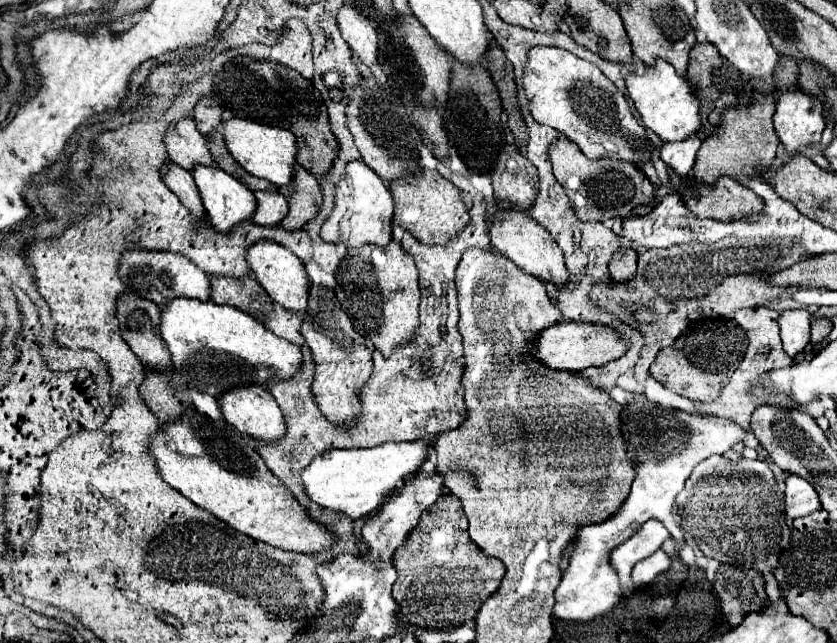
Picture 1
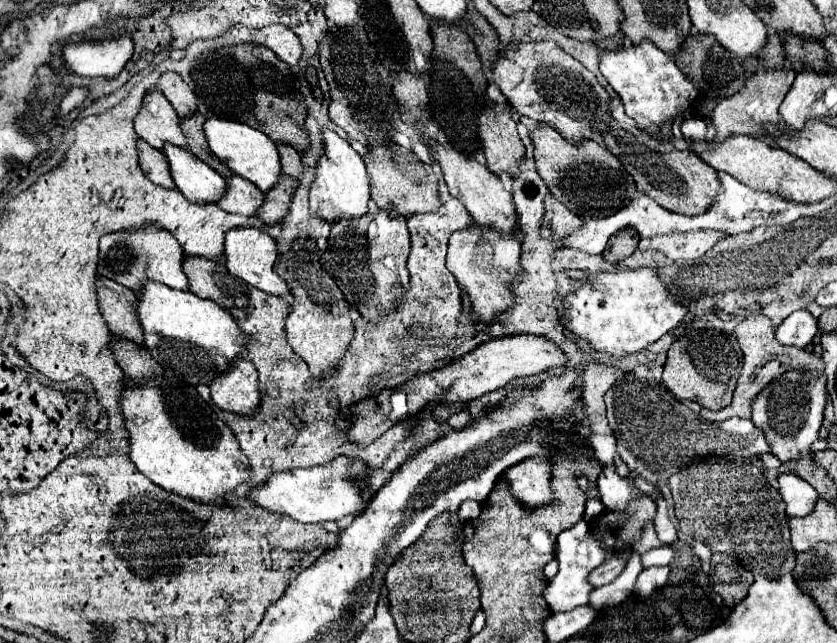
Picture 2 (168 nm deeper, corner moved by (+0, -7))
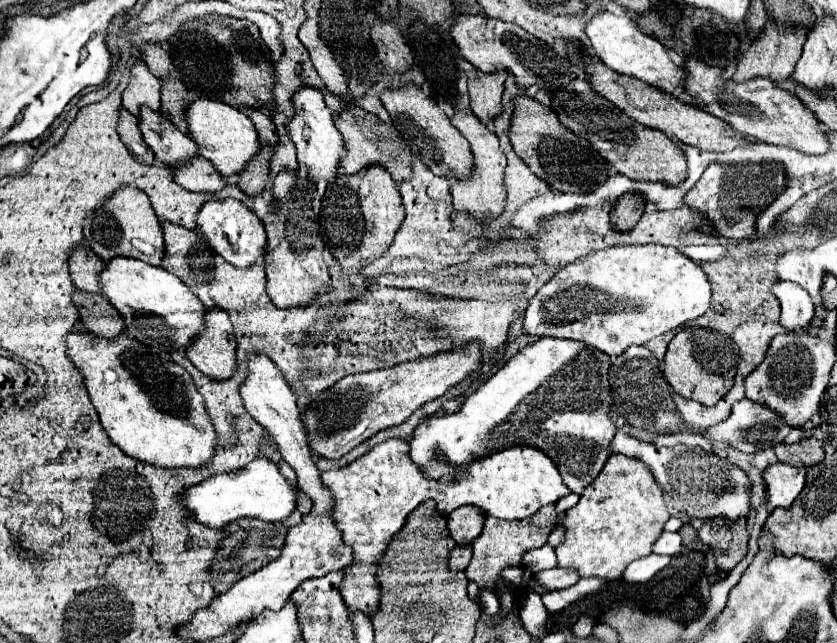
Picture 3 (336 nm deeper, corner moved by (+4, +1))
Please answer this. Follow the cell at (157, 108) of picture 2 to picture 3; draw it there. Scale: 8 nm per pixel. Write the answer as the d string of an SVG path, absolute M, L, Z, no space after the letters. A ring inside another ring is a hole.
M142 59L132 65L130 83L122 91L122 105L136 117L140 115L140 105L160 111L160 81L148 71Z

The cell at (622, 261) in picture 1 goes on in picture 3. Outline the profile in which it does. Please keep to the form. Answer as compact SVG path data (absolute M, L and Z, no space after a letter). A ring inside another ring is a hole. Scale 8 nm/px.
M626 193L612 205L610 223L618 231L628 231L638 223L642 213L644 213L644 199L638 197L638 193Z

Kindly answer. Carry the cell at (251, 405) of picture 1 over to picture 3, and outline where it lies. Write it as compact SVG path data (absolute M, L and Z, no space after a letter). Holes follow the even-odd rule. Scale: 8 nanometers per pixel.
M208 307L204 329L192 337L186 357L210 379L228 379L236 371L236 339L228 313Z

